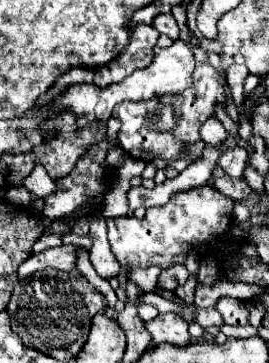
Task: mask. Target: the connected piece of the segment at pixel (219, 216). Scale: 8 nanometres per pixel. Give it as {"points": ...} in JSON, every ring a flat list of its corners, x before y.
{"points":[[201,186,171,196,171,200,159,208,149,208,143,218,107,218,111,250,123,268,147,268,151,264,169,268,183,264,187,252,205,252,213,238,229,230,233,204,233,200,215,188]]}

